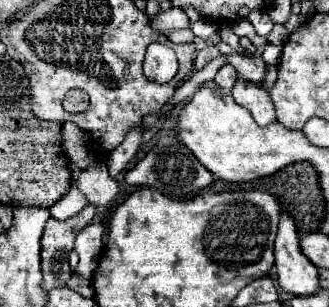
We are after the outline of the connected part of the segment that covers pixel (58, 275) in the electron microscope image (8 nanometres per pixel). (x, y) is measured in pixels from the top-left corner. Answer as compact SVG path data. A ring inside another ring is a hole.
M89 204L75 218L55 220L49 218L43 238L41 238L41 268L43 268L43 288L65 288L71 278L69 252L73 250L75 234L85 228L95 216L95 206Z

